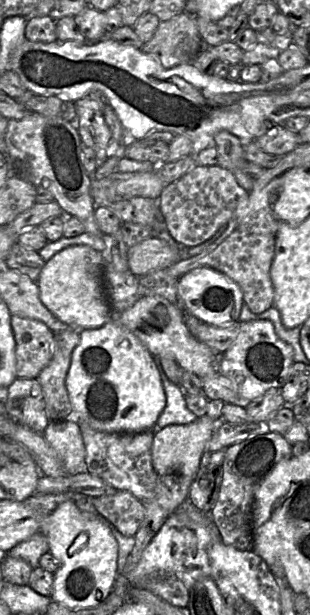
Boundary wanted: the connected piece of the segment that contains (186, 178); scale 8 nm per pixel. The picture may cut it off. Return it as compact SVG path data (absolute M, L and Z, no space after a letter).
M195 165L184 176L164 187L159 196L159 206L173 240L182 247L193 247L209 240L222 226L226 226L237 207L246 205L247 198L248 192L239 186L230 170L219 165Z

